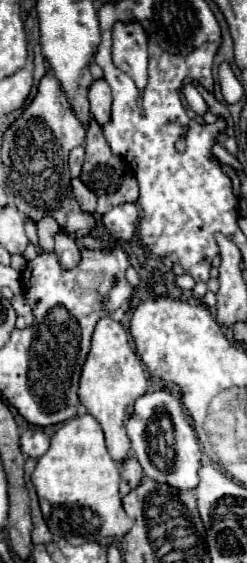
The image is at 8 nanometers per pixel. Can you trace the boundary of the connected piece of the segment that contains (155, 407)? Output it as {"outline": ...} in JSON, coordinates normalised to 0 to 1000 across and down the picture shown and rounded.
{"outline":[[[680,693],[583,700],[583,707],[551,710],[543,735],[518,746],[510,760],[518,760],[518,778],[534,782],[534,803],[559,813],[559,821],[575,824],[583,842],[599,849],[615,849],[623,856],[648,856],[648,860],[680,860],[680,863],[721,867],[721,870],[785,870],[802,863],[802,831],[818,828],[818,799],[810,799],[810,789],[802,789],[794,764],[777,760],[729,707],[713,707]]]}

